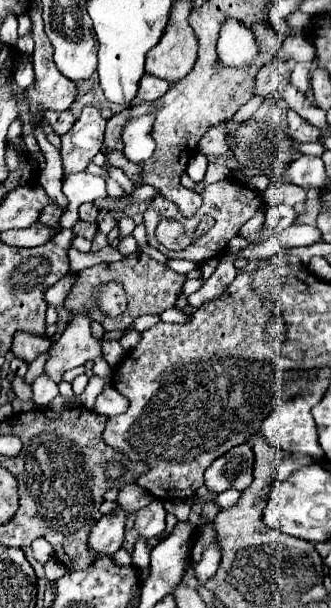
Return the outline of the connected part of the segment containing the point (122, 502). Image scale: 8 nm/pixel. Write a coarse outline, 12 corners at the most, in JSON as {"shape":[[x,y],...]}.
{"shape":[[137,484],[121,488],[117,504],[133,514],[151,496]]}

